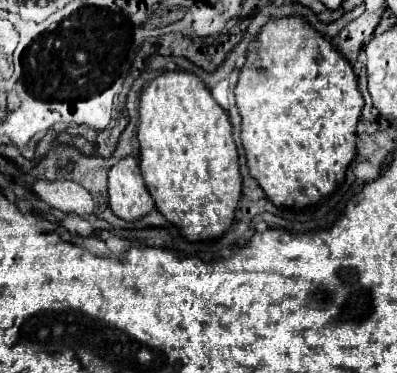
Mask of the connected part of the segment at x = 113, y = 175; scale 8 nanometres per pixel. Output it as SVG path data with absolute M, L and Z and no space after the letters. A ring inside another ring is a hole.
M134 156L122 158L108 172L108 196L112 212L126 222L136 222L154 208L154 200L140 176L140 166Z

